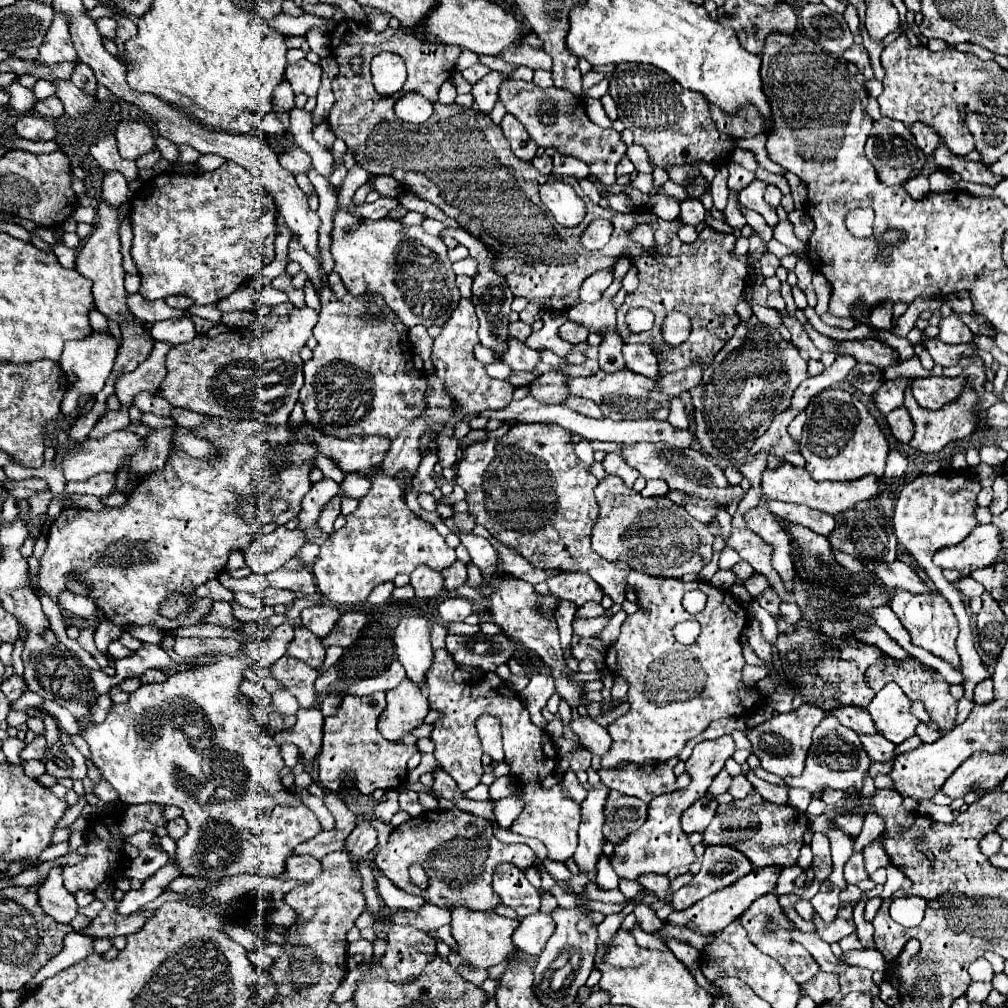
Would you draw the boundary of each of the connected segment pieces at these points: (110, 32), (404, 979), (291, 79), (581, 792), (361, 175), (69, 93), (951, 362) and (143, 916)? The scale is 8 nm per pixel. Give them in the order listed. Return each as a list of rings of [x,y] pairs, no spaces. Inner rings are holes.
[[[99,18],[97,22],[97,28],[99,28],[99,32],[105,36],[105,38],[111,38],[111,40],[115,40],[115,30],[117,30],[117,22],[113,20],[113,18]]]
[[[393,924],[389,930],[389,942],[383,956],[383,968],[391,982],[409,984],[435,956],[435,940],[427,934]]]
[[[303,58],[285,68],[285,80],[291,84],[295,94],[317,96],[321,84],[321,66],[315,66]]]
[[[571,768],[563,774],[563,784],[565,784],[569,796],[571,796],[575,802],[583,802],[583,800],[585,800],[587,790],[579,784],[579,780],[577,780],[577,776],[575,776],[575,772],[573,772]]]
[[[353,166],[347,176],[345,176],[345,182],[341,186],[341,192],[339,192],[339,208],[349,208],[351,206],[351,200],[353,200],[353,194],[369,180],[369,174],[361,168],[361,166]]]
[[[53,80],[53,84],[57,86],[55,96],[63,102],[67,116],[81,118],[83,114],[93,110],[95,98],[87,96],[83,90],[79,90],[75,84],[71,84],[71,80]]]
[[[923,334],[923,344],[931,354],[931,358],[935,360],[935,364],[941,366],[955,366],[961,354],[971,352],[971,344],[945,344],[939,338],[927,338],[925,334]]]
[[[107,879],[95,890],[94,895],[103,902],[104,908],[101,910],[101,914],[89,924],[89,928],[83,930],[81,934],[89,934],[95,938],[127,936],[127,934],[133,934],[135,930],[141,930],[143,924],[149,918],[153,918],[155,910],[143,910],[143,912],[127,914],[127,916],[117,914],[115,906],[113,906],[109,883],[111,883],[111,879]]]

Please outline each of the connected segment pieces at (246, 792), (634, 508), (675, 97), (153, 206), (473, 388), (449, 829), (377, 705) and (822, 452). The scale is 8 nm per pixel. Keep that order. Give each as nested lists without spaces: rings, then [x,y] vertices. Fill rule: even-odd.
[[[283,624],[273,630],[269,640],[243,646],[241,656],[217,656],[217,662],[211,666],[179,672],[163,684],[143,684],[129,694],[125,704],[113,704],[103,724],[77,728],[77,734],[81,734],[91,748],[91,760],[119,792],[123,804],[157,802],[175,804],[183,810],[189,832],[177,840],[177,864],[187,876],[201,876],[213,882],[243,872],[279,876],[293,848],[321,832],[317,816],[279,780],[283,768],[279,744],[257,726],[251,704],[237,702],[239,684],[243,680],[241,672],[253,662],[265,662],[265,666],[277,662],[287,652],[291,638],[293,628]]]
[[[619,476],[601,480],[595,496],[601,512],[593,528],[591,544],[605,560],[625,560],[633,570],[661,578],[681,578],[687,572],[701,572],[711,560],[713,534],[669,498],[643,498],[633,488],[627,488]]]
[[[617,64],[609,78],[609,96],[617,102],[621,122],[635,136],[633,144],[647,150],[653,168],[667,170],[669,166],[697,160],[721,166],[729,162],[737,148],[735,138],[717,130],[703,94],[681,88],[671,76],[651,64]]]
[[[225,162],[217,170],[205,172],[205,174],[191,176],[191,174],[171,174],[169,172],[169,174],[161,174],[161,176],[155,176],[155,178],[143,182],[141,188],[135,192],[135,196],[131,200],[129,222],[131,222],[131,230],[133,230],[131,258],[135,262],[135,268],[137,268],[139,276],[141,276],[139,294],[149,302],[159,300],[159,298],[167,298],[171,294],[183,294],[183,296],[189,296],[197,306],[215,304],[215,302],[227,298],[229,294],[233,294],[245,280],[257,276],[275,258],[275,250],[273,250],[273,242],[275,242],[275,236],[277,236],[277,230],[275,230],[275,200],[267,190],[263,190],[263,186],[259,186],[259,182],[255,182],[255,178],[249,174],[249,170],[245,170],[243,166],[239,166],[235,162]]]
[[[461,298],[459,306],[453,310],[449,322],[443,326],[441,336],[437,336],[433,342],[435,374],[439,374],[439,378],[445,380],[449,394],[459,404],[459,414],[483,412],[483,410],[501,410],[511,402],[511,396],[515,390],[505,380],[489,378],[485,372],[485,366],[475,360],[473,346],[477,342],[477,328],[479,328],[479,322],[475,316],[473,302]]]
[[[459,808],[433,810],[411,818],[409,822],[393,830],[389,842],[379,850],[375,858],[375,864],[397,888],[409,894],[417,894],[419,888],[411,882],[409,876],[409,866],[413,862],[413,854],[409,850],[423,850],[423,868],[429,878],[429,886],[423,890],[423,898],[441,908],[461,906],[473,910],[493,910],[501,904],[501,898],[491,888],[495,866],[505,860],[517,866],[533,866],[533,862],[537,860],[535,852],[527,844],[499,842],[487,820],[465,814]],[[471,850],[477,852],[475,860],[471,860]],[[471,862],[475,862],[475,874],[471,874]],[[477,866],[483,866],[481,876],[477,876]]]
[[[373,692],[369,696],[347,694],[343,698],[339,714],[325,718],[323,748],[317,758],[317,764],[319,780],[327,790],[339,792],[341,786],[345,784],[343,780],[345,774],[351,774],[353,784],[359,788],[361,794],[367,796],[371,796],[377,788],[393,790],[407,782],[407,760],[417,752],[417,746],[393,744],[379,734],[377,720],[385,706],[387,706],[385,692]]]
[[[829,388],[815,396],[807,406],[807,422],[799,440],[799,450],[805,458],[805,468],[817,482],[823,480],[859,480],[863,476],[883,476],[889,444],[881,434],[867,406],[847,390]]]

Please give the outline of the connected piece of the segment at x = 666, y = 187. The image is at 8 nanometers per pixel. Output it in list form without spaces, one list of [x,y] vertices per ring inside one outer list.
[[[671,179],[661,187],[661,192],[665,195],[675,197],[680,202],[688,198],[694,198],[688,194],[684,186],[674,183]]]

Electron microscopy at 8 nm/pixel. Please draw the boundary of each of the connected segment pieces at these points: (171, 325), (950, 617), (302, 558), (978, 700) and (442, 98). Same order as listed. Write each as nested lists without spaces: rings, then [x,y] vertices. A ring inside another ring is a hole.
[[[185,316],[185,318],[155,322],[153,328],[151,328],[151,336],[159,342],[179,346],[179,344],[185,344],[185,342],[191,342],[191,338],[195,338],[197,332],[195,332],[195,324],[191,322],[191,318]]]
[[[915,564],[915,572],[919,578],[923,578],[923,582],[927,582],[927,586],[931,586],[931,594],[909,594],[907,590],[895,590],[889,606],[899,616],[905,630],[911,634],[915,646],[921,646],[927,652],[931,652],[931,654],[951,662],[955,668],[959,668],[959,654],[955,650],[955,640],[957,640],[957,632],[959,632],[957,618],[955,618],[949,602],[935,590],[935,584],[927,578],[925,570],[919,568],[919,564]]]
[[[305,544],[305,546],[299,550],[297,560],[299,560],[303,566],[311,566],[311,564],[317,560],[317,556],[319,556],[319,546],[315,546],[315,544]]]
[[[983,680],[975,686],[975,696],[973,702],[975,704],[987,704],[993,698],[993,682],[991,680]]]
[[[447,80],[441,90],[439,90],[439,102],[443,104],[451,104],[455,100],[455,84],[451,80]]]

